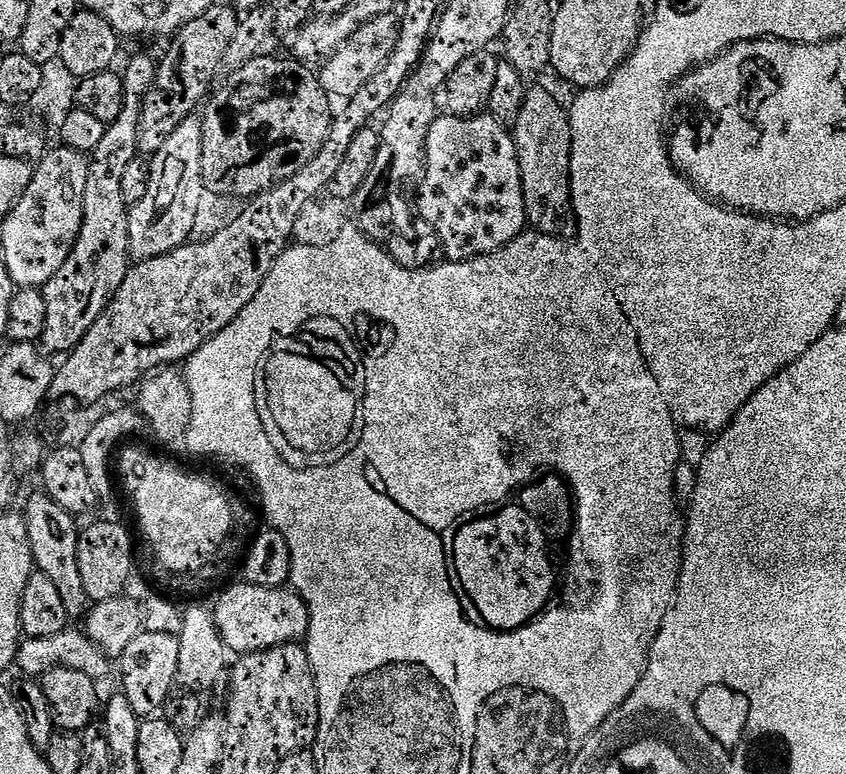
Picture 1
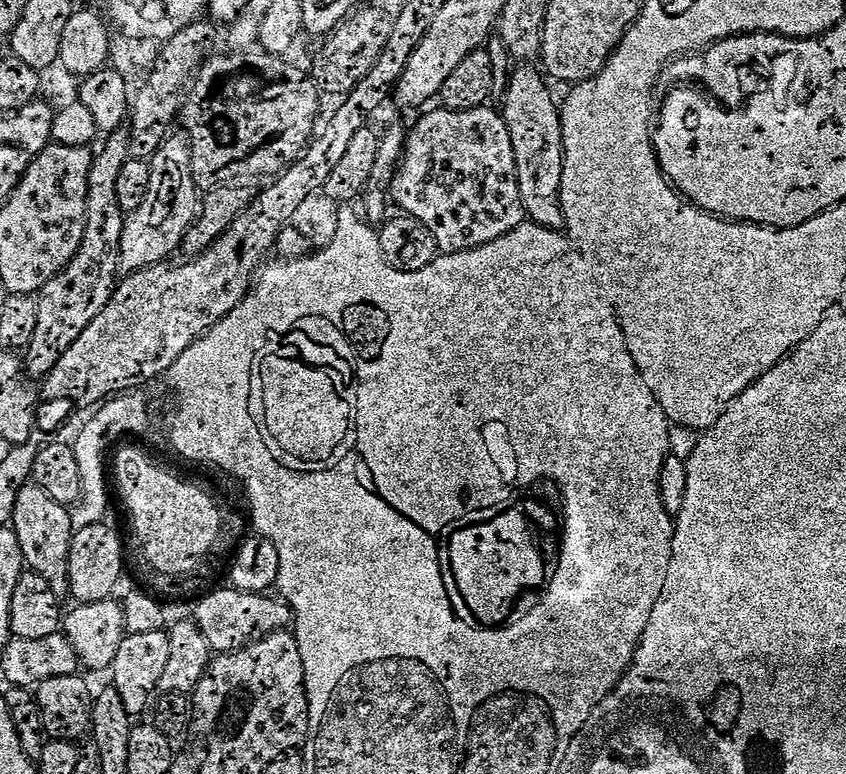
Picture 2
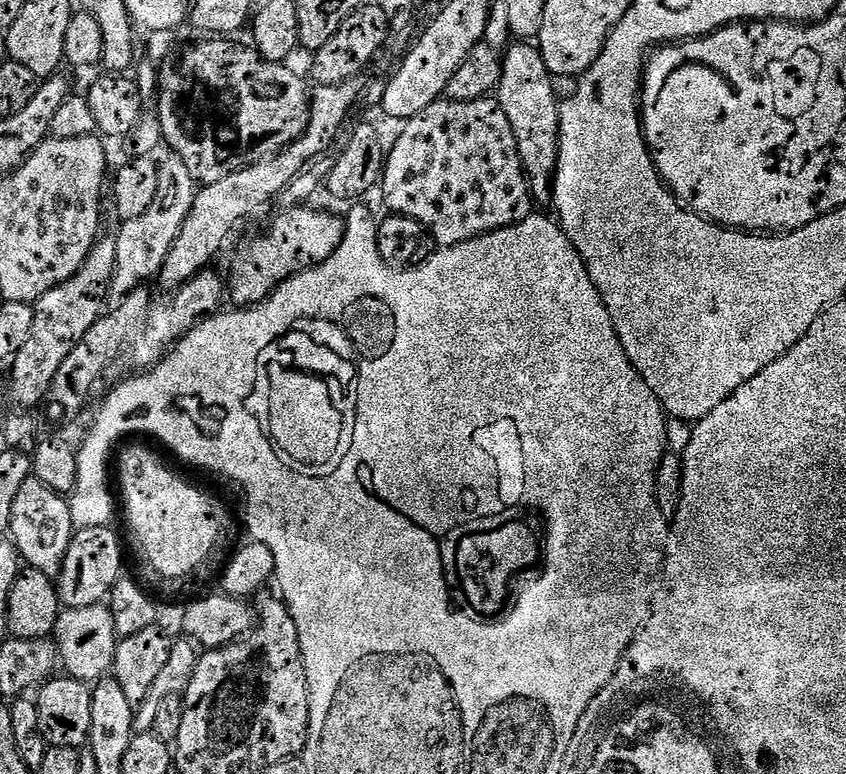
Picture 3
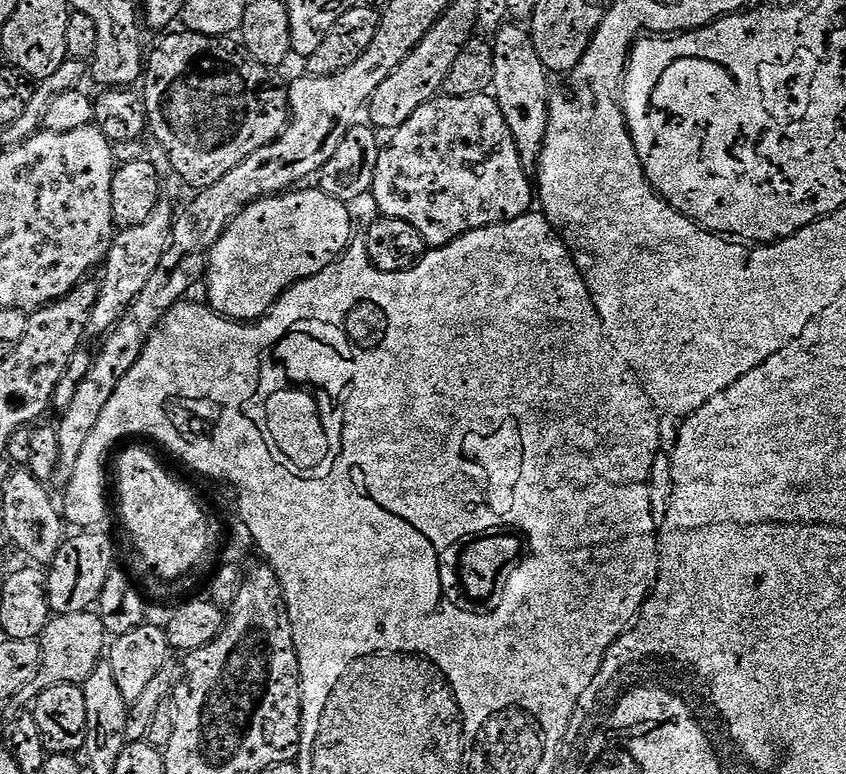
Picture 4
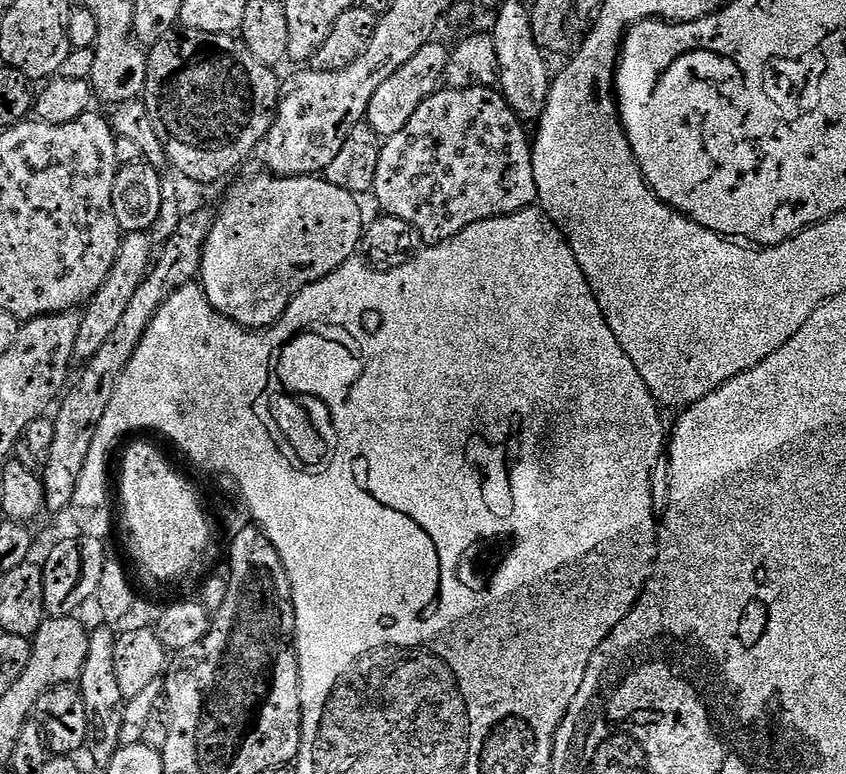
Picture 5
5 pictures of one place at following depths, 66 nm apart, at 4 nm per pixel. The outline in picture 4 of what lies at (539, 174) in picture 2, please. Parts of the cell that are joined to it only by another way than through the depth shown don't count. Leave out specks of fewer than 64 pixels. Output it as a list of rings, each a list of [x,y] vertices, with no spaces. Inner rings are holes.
[[[523,23],[504,24],[491,41],[494,50],[494,78],[491,91],[500,104],[504,117],[514,134],[514,140],[525,158],[538,158],[544,149],[546,132],[550,122],[550,91],[548,79],[550,73],[542,62],[538,50],[532,41],[531,31]]]

